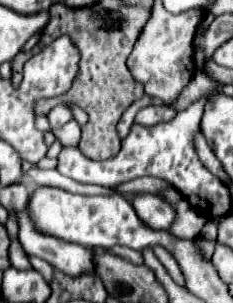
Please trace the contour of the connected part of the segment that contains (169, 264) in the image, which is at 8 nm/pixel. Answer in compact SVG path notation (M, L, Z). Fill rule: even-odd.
M162 246L153 247L153 252L158 260L165 266L171 278L180 286L185 286L185 279L174 257Z

